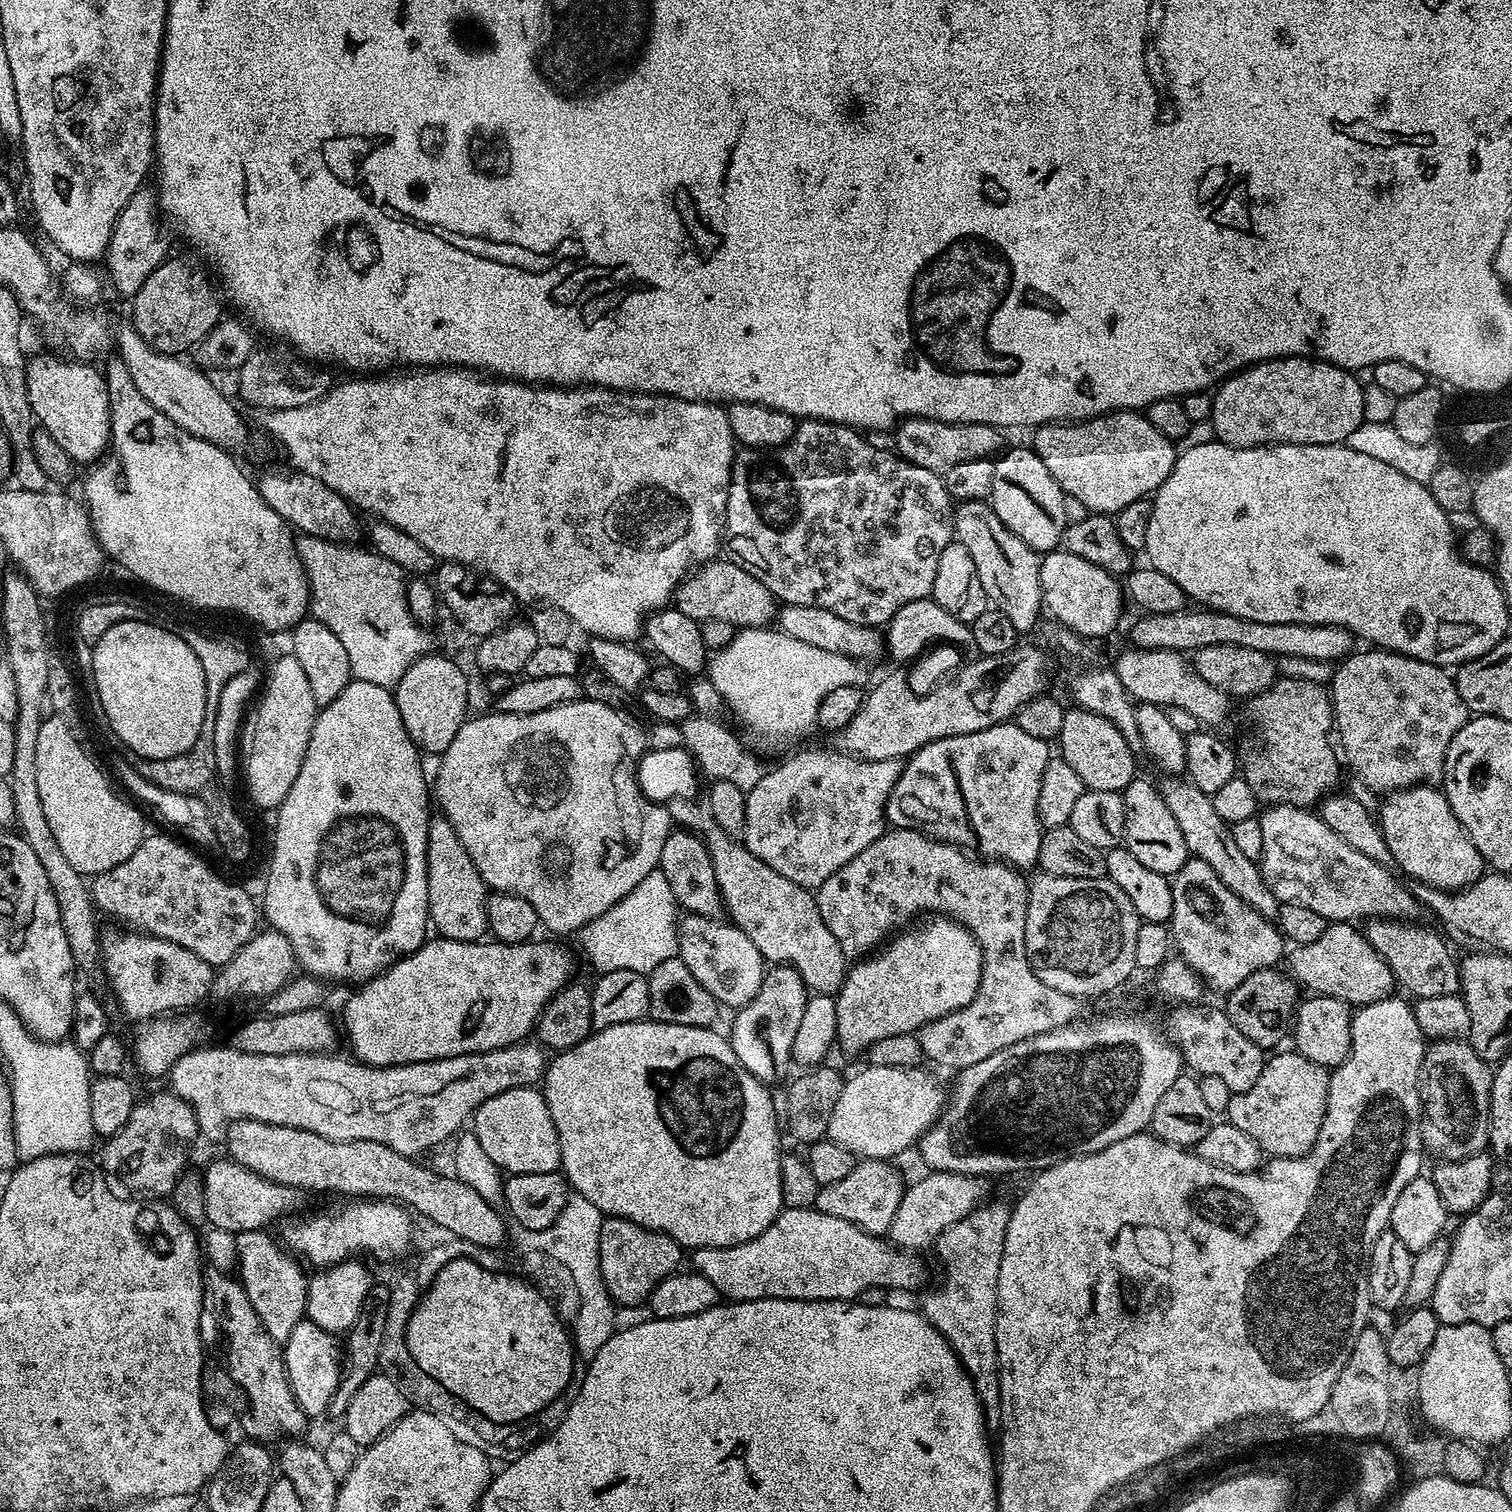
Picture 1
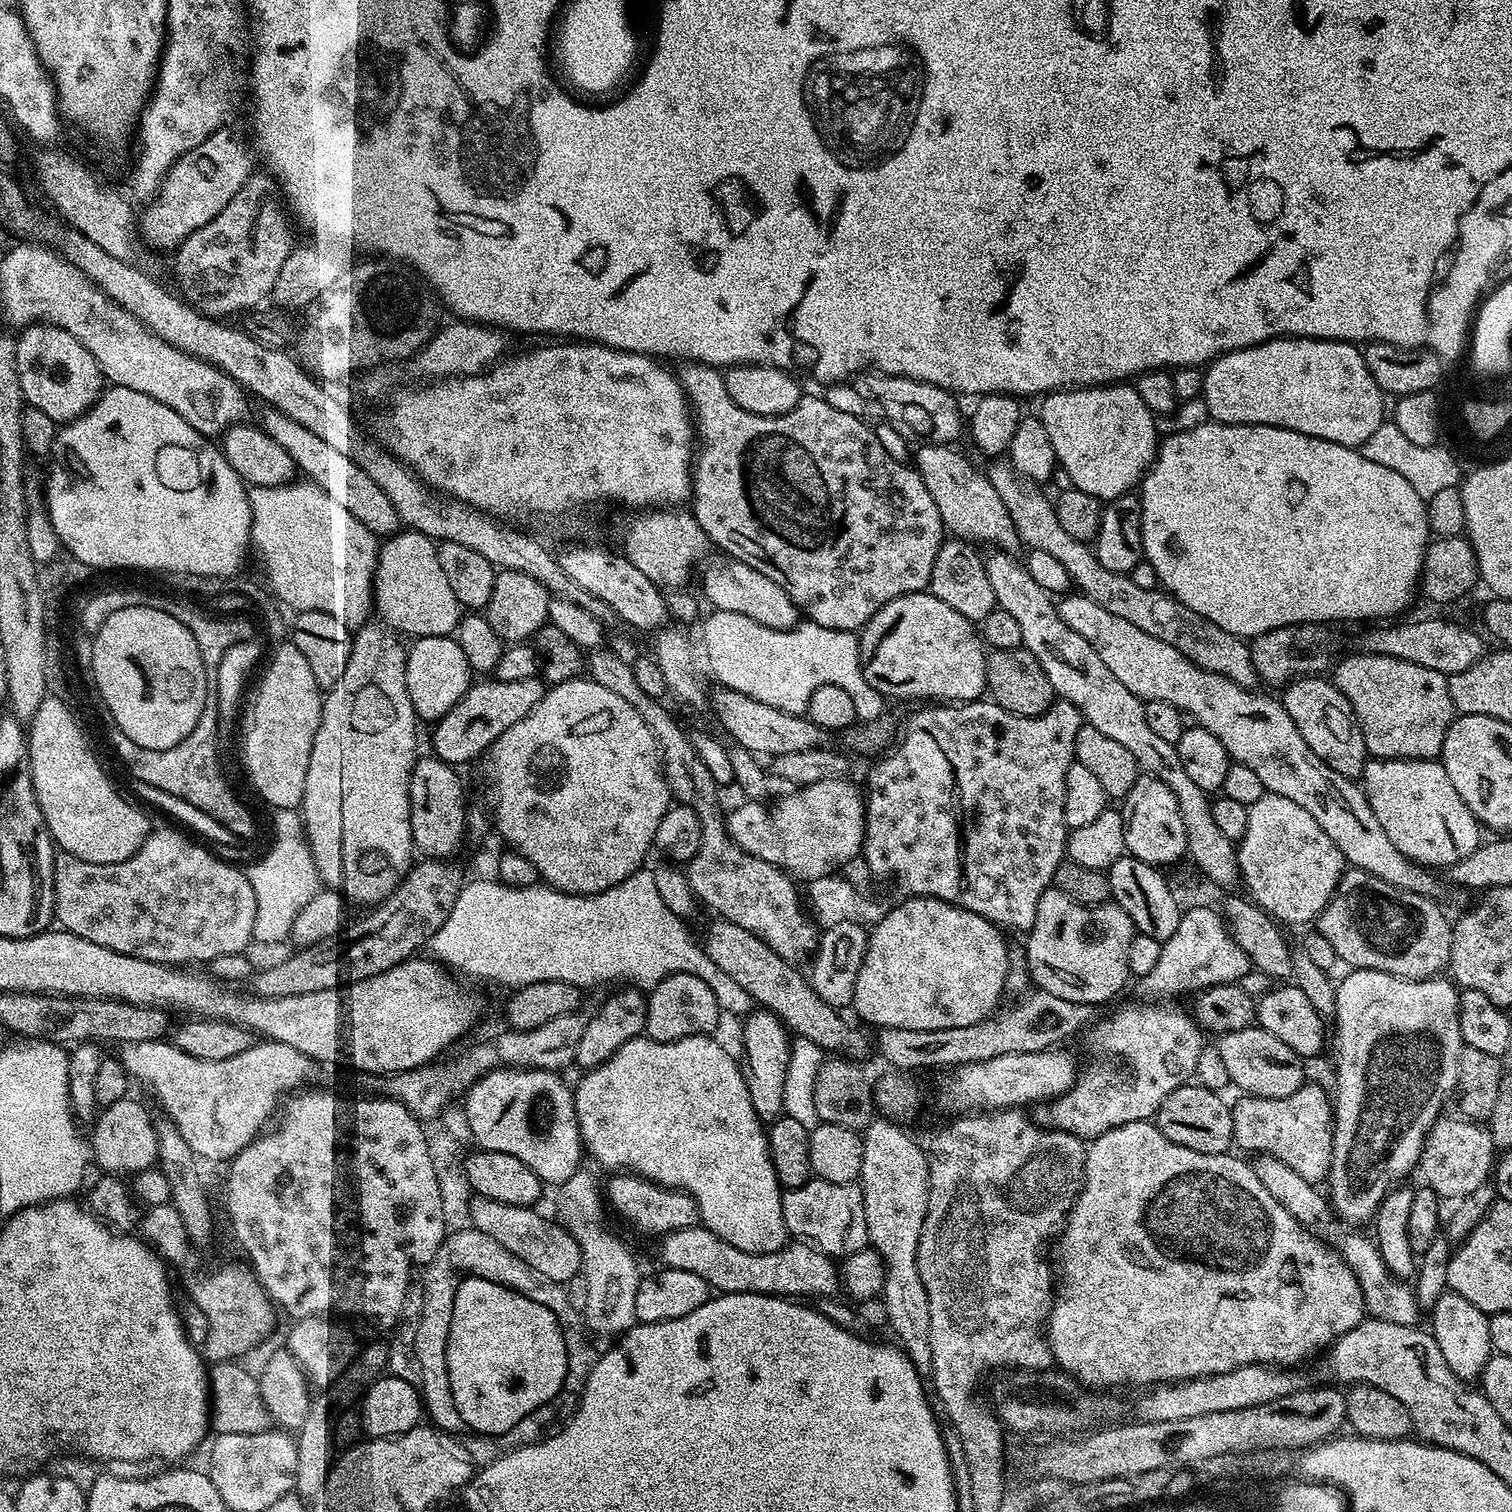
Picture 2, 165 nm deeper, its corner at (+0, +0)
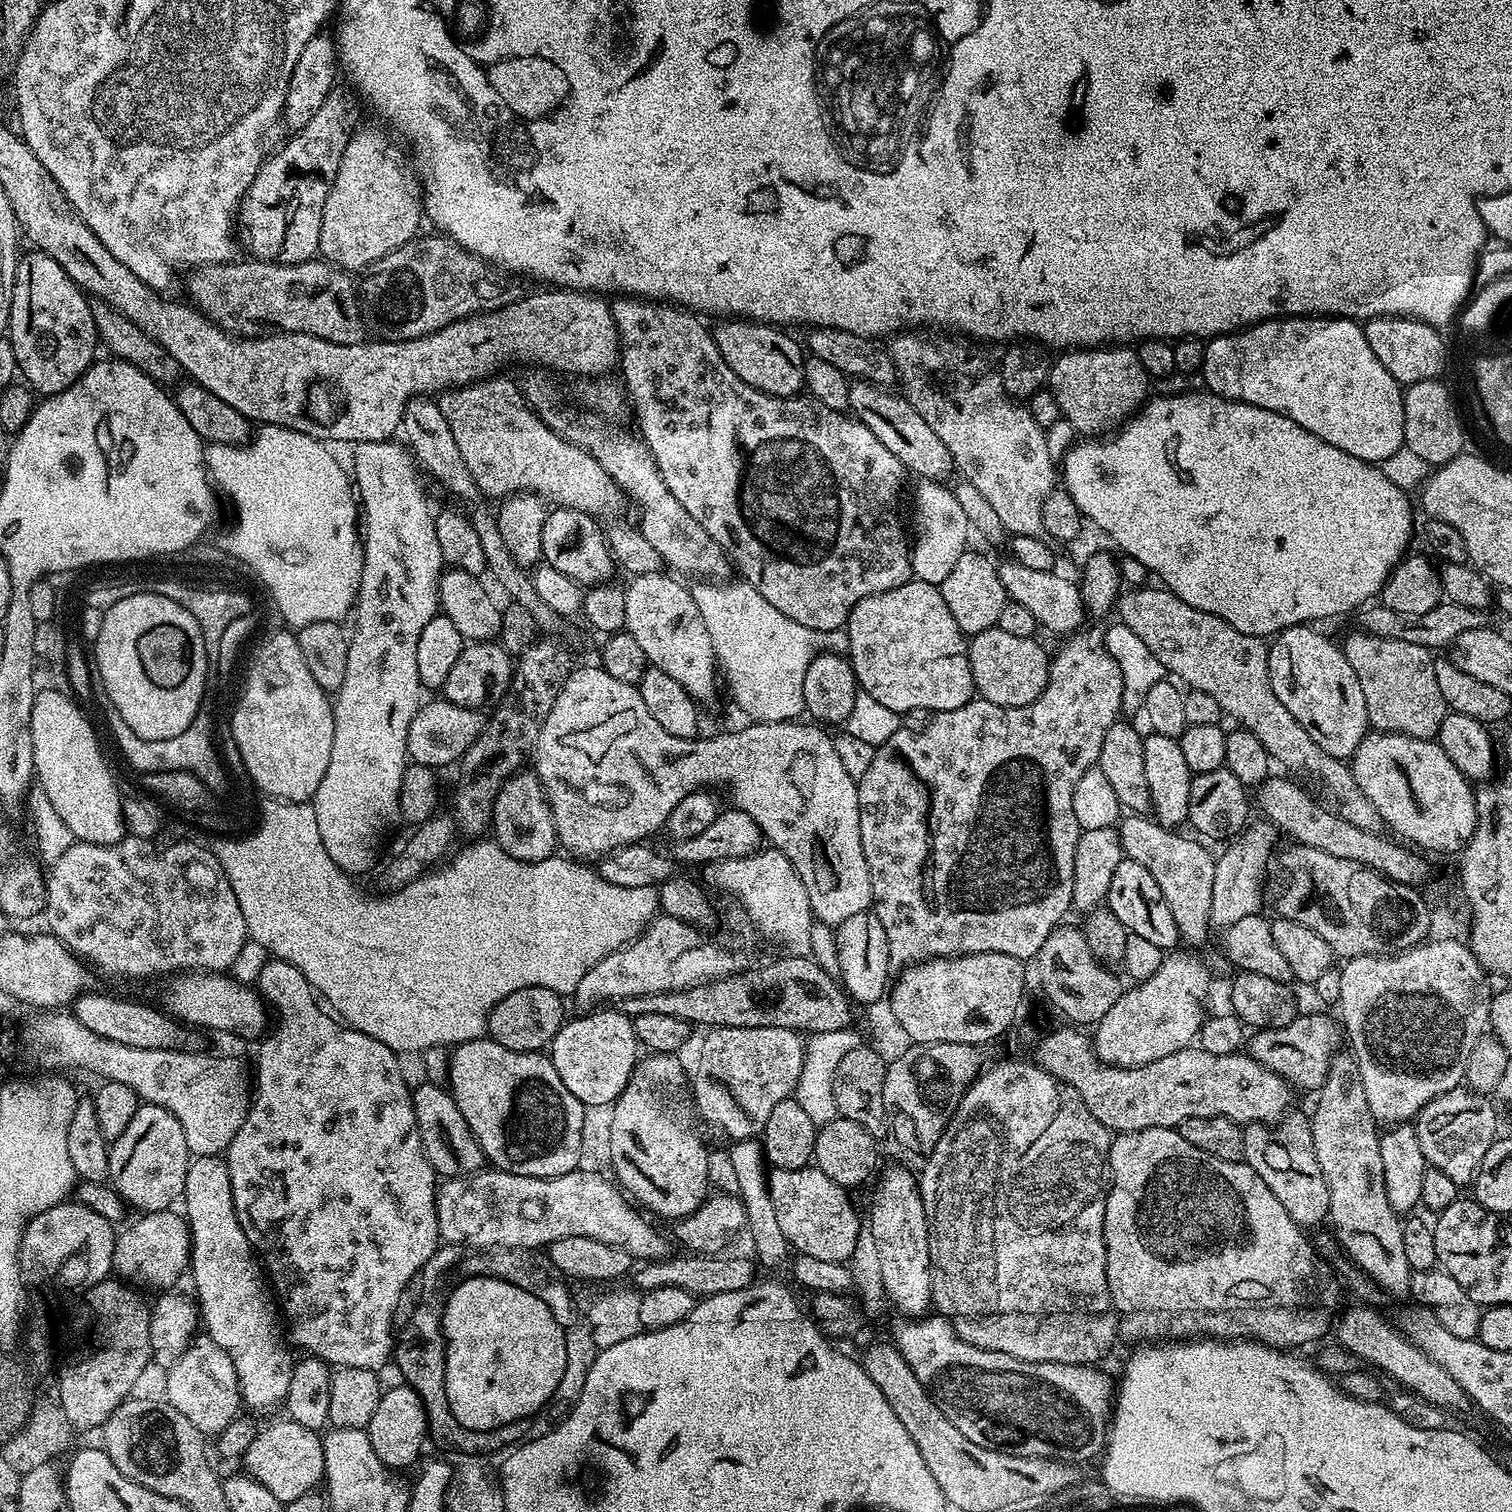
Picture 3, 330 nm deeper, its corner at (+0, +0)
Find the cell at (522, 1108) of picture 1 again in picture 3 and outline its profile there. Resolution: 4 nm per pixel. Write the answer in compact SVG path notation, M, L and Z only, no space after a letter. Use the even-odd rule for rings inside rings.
M490 1038L471 1040L465 1044L455 1045L451 1049L446 1084L458 1110L462 1110L462 1118L466 1118L470 1130L478 1138L480 1148L484 1151L489 1165L495 1166L501 1172L513 1172L519 1176L561 1176L581 1167L580 1147L584 1144L584 1112L586 1113L586 1108L585 1105L578 1102L578 1098L574 1098L574 1094L570 1094L570 1090L566 1090L566 1086L562 1086L562 1078L558 1078L558 1070L554 1070L552 1061L547 1055L540 1052L506 1050L506 1046L498 1046L498 1042L494 1042Z

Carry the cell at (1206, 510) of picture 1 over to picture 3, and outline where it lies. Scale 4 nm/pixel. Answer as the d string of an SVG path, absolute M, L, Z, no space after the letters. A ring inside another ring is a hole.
M1207 390L1160 394L1157 400L1149 399L1123 427L1107 438L1081 440L1084 441L1065 454L1064 464L1062 460L1062 487L1068 491L1070 498L1074 498L1081 516L1091 523L1093 520L1121 548L1119 551L1123 555L1138 558L1138 562L1142 562L1155 579L1157 576L1163 587L1182 598L1186 606L1194 606L1194 610L1202 610L1230 622L1230 626L1241 634L1272 638L1283 628L1295 624L1311 625L1327 616L1355 613L1371 601L1368 600L1371 596L1372 599L1379 597L1388 576L1409 551L1408 543L1412 540L1409 493L1390 482L1380 466L1354 458L1354 454L1346 454L1346 450L1338 450L1338 446L1330 446L1330 442L1322 442L1322 438L1310 434L1310 430L1302 430L1298 422L1290 422L1290 418L1274 414L1274 410L1262 410L1262 406L1227 400Z

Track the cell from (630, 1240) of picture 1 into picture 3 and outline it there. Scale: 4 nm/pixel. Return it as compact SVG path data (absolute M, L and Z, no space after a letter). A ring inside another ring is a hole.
M666 1052L648 1054L645 1057L645 1060L643 1057L632 1071L630 1082L626 1090L622 1090L619 1100L611 1105L612 1117L608 1120L608 1160L612 1163L611 1175L615 1183L637 1205L649 1213L666 1216L670 1222L674 1222L694 1214L694 1210L703 1206L710 1195L708 1148L696 1133L697 1121L686 1099L686 1072L684 1076L684 1068L676 1061L677 1057Z

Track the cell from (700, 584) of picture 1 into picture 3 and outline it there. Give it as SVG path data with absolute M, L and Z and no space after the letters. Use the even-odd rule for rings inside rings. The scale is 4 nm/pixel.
M493 374L487 380L477 380L474 384L463 384L461 388L450 388L438 396L438 403L462 459L470 470L470 475L488 498L507 498L516 492L532 492L541 496L549 505L558 508L573 508L597 518L615 517L623 504L626 504L624 491L616 485L616 480L598 466L588 449L565 438L561 433L546 426L533 412L519 383L507 380L501 374Z

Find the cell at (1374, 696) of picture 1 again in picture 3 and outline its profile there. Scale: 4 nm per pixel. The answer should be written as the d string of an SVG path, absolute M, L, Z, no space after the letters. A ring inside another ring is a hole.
M1363 630L1355 631L1342 640L1342 647L1346 662L1354 666L1354 674L1358 674L1358 682L1362 685L1369 725L1378 732L1397 732L1410 738L1436 740L1438 730L1450 710L1446 706L1446 698L1442 698L1438 677L1434 674L1433 653L1422 646L1414 646L1414 642L1398 642L1394 638L1372 636Z

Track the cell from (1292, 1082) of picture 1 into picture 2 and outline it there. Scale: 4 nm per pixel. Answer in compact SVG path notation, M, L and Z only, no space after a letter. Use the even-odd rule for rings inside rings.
M1306 1082L1286 1098L1262 1098L1247 1094L1239 1097L1237 1104L1231 1105L1234 1118L1234 1134L1232 1135L1235 1147L1245 1148L1251 1154L1273 1156L1290 1166L1294 1174L1302 1174L1302 1178L1313 1182L1320 1182L1323 1176L1327 1177L1332 1165L1332 1110L1333 1101L1312 1082Z

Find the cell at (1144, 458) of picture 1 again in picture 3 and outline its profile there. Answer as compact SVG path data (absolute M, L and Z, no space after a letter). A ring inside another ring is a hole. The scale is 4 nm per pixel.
M1097 346L1064 350L1051 361L1048 370L1047 391L1054 394L1060 407L1061 417L1069 420L1080 434L1100 436L1119 429L1149 399L1148 383L1150 377L1142 366L1135 347L1132 346Z

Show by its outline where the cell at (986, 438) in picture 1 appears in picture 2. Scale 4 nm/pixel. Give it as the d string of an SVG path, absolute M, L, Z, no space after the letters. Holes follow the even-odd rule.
M865 370L851 381L852 388L860 396L873 400L884 411L888 424L904 440L920 440L924 444L955 445L960 431L965 431L966 420L960 417L957 397L947 388L933 384L921 384L905 376L891 376L885 372Z

